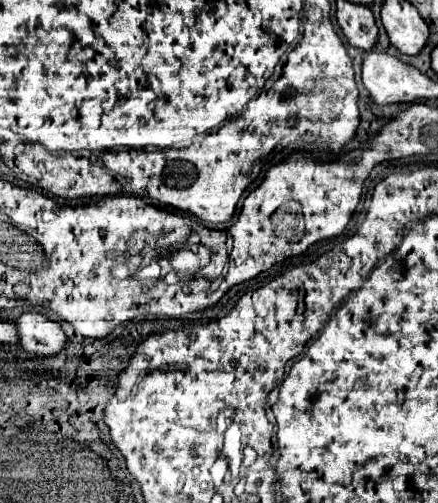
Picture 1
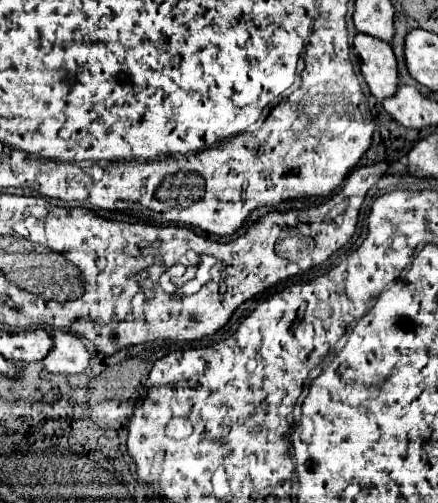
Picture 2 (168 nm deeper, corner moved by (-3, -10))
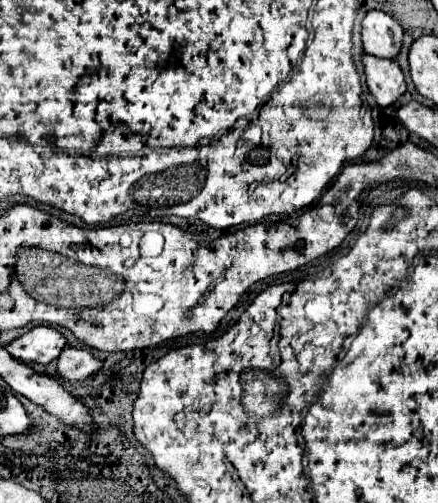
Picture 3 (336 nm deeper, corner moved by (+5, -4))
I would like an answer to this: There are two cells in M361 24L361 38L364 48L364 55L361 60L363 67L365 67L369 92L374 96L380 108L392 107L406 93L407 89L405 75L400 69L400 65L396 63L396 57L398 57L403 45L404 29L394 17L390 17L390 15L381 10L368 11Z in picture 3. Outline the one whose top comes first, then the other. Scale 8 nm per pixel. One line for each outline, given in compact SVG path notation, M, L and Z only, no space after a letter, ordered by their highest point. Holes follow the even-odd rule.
M381 10L368 11L361 24L364 53L381 59L396 60L403 45L402 25Z
M365 54L362 57L370 94L380 108L394 106L404 93L407 83L396 60L381 59Z

